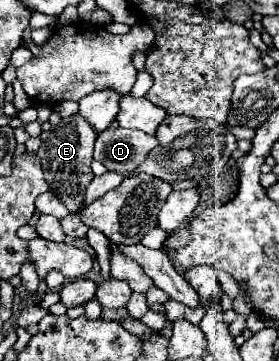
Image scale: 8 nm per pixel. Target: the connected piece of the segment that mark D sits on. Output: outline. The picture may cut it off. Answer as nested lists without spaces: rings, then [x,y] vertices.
[[[103,130],[95,140],[95,154],[93,158],[99,160],[109,172],[133,172],[145,158],[149,150],[157,148],[157,138],[149,136],[141,130]]]

